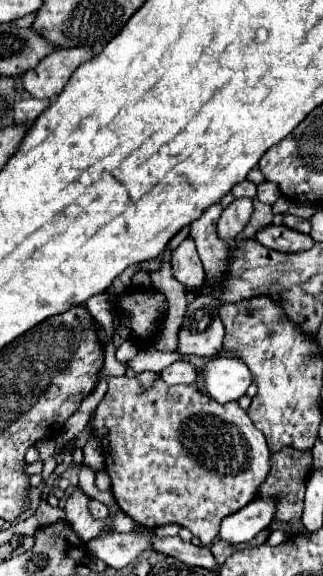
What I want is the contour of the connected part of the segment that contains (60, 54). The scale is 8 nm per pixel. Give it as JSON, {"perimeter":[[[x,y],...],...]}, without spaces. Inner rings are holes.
{"perimeter":[[[57,50],[43,58],[33,70],[25,72],[23,88],[35,98],[55,98],[63,92],[65,84],[79,68],[79,64],[89,62],[95,56],[93,50]]]}

